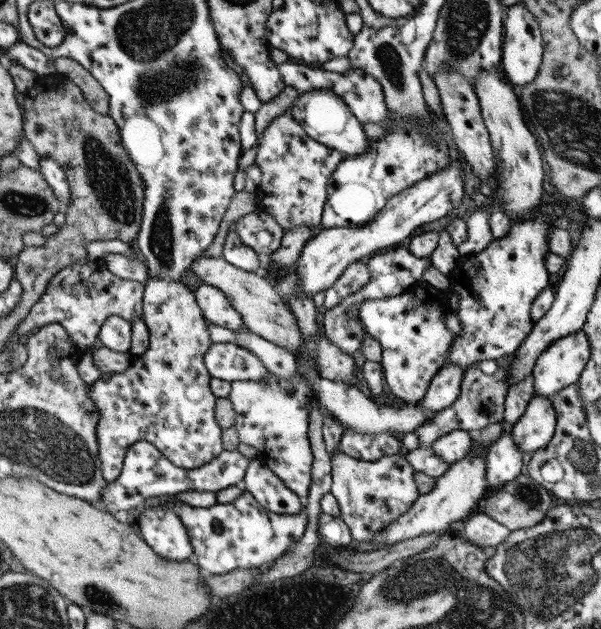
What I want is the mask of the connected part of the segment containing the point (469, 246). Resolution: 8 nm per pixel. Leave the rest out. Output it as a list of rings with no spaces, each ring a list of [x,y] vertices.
[[[476,211],[467,221],[467,236],[457,249],[460,256],[482,253],[494,240],[489,226],[491,212]]]

